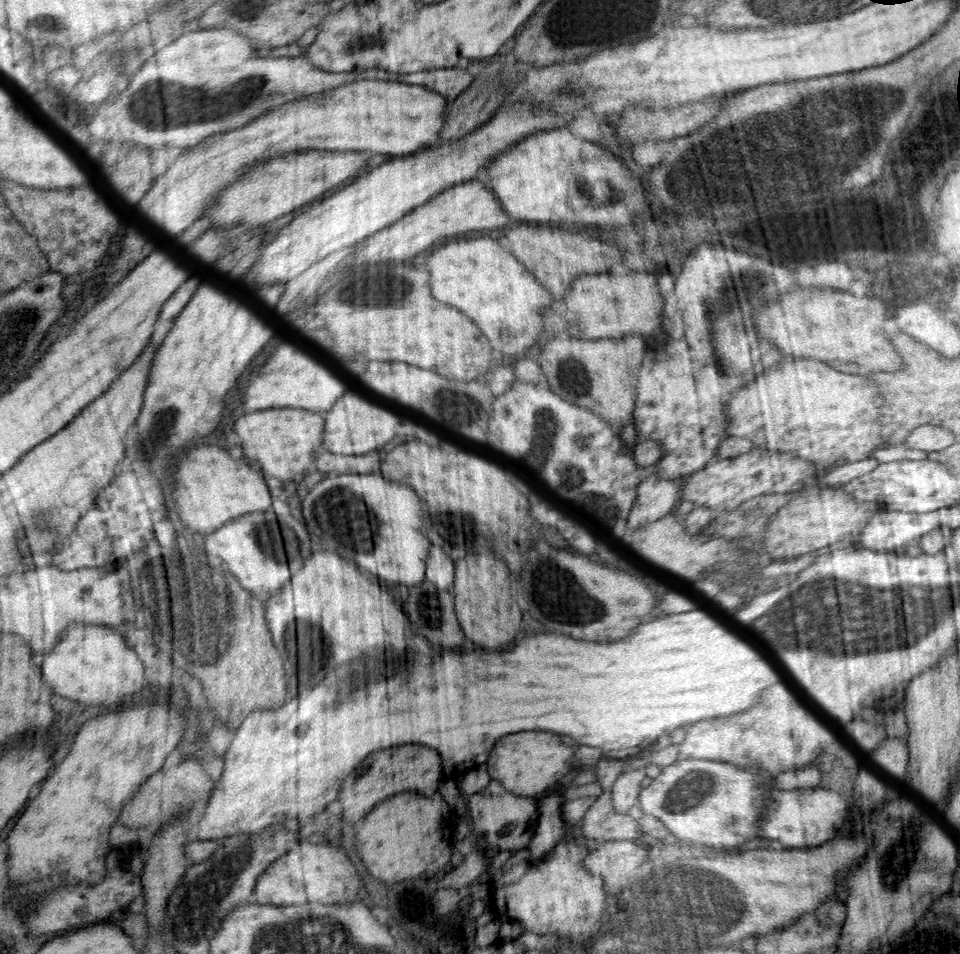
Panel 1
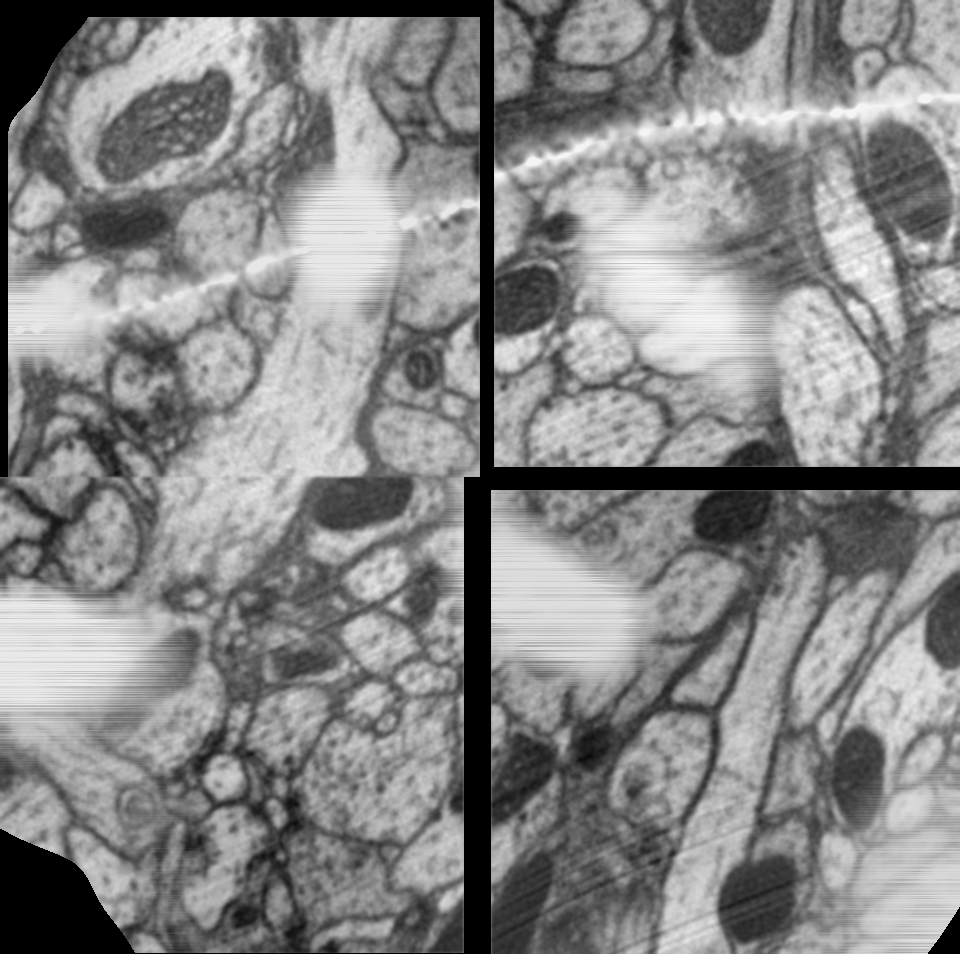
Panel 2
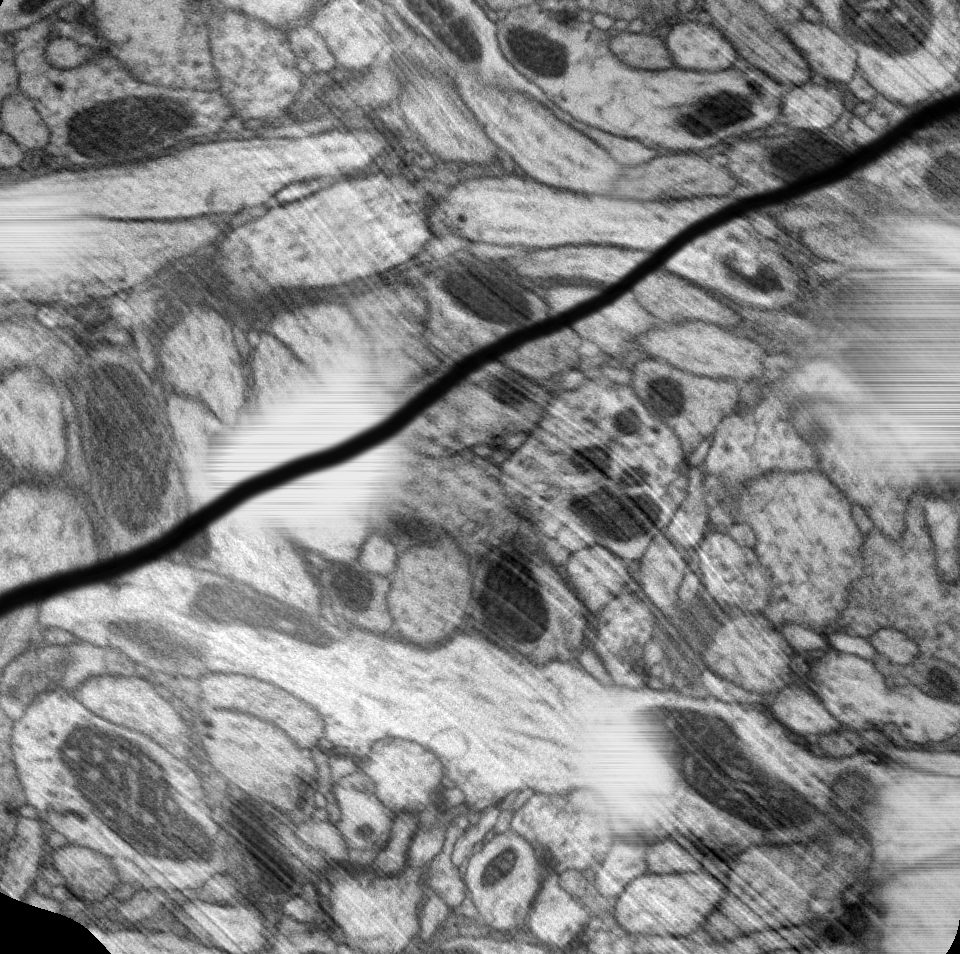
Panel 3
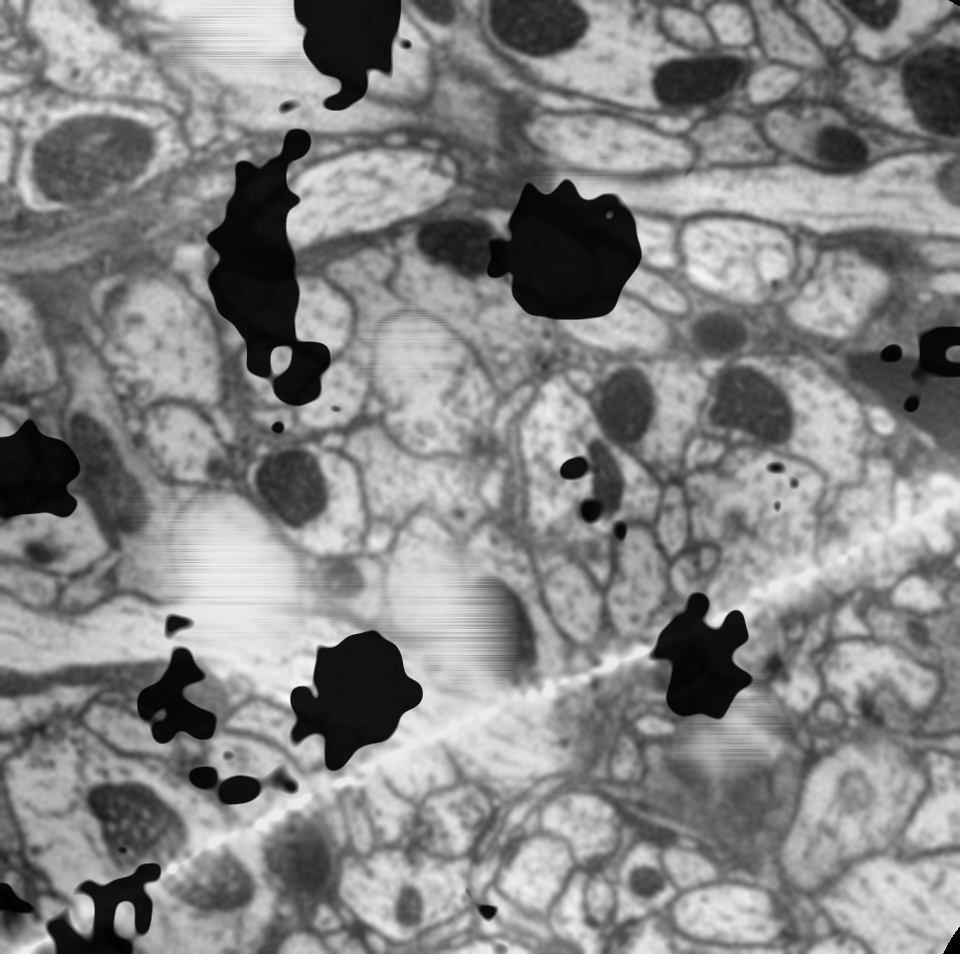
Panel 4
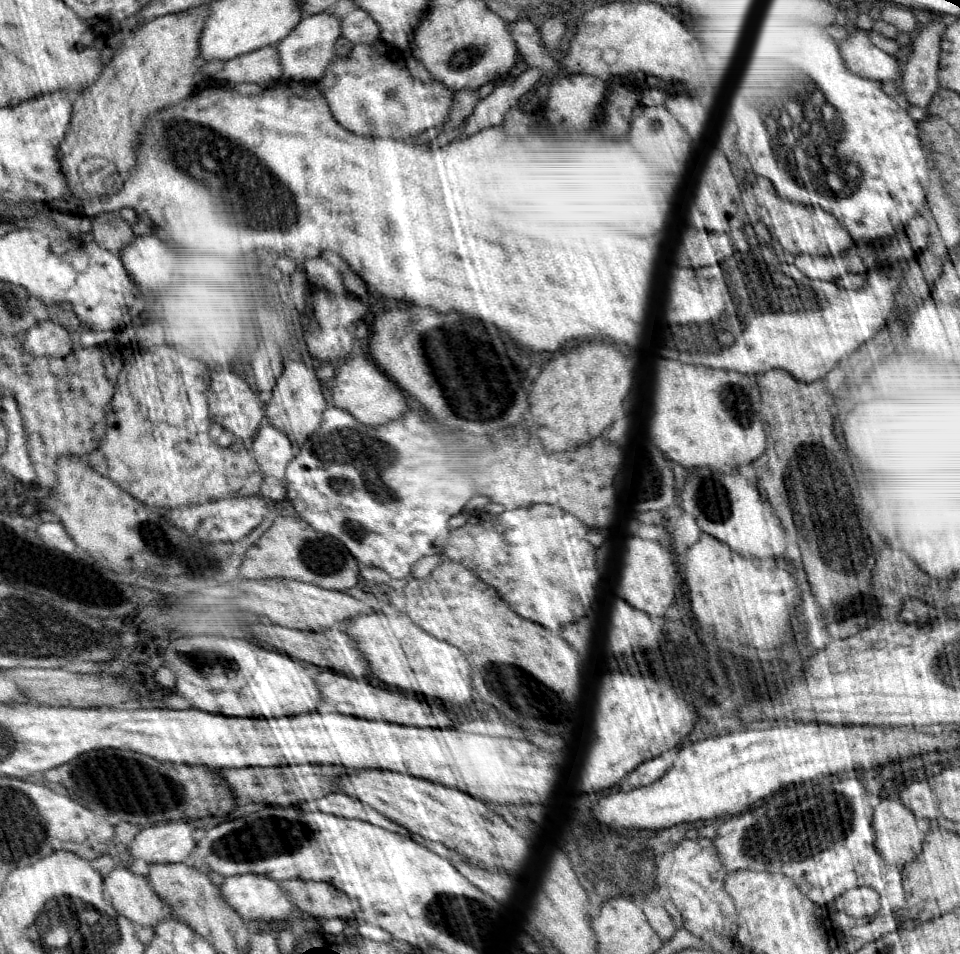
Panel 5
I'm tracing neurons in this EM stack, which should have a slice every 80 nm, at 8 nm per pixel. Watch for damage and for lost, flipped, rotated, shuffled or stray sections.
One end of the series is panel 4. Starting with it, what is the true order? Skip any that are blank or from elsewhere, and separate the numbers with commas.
4, 2, 5, 3, 1

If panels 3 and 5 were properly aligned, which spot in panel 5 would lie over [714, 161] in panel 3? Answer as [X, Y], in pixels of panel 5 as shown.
[259, 797]

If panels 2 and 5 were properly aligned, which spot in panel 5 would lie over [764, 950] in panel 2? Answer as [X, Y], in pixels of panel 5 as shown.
[67, 791]

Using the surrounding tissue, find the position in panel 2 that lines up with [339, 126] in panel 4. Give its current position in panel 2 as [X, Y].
[913, 392]

